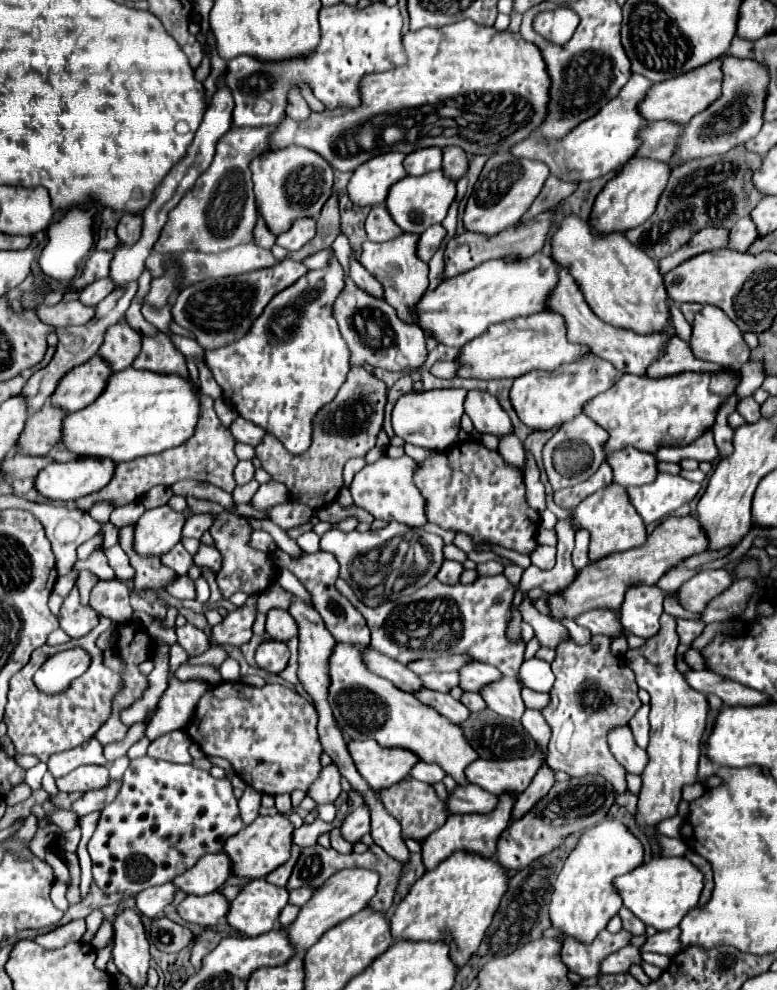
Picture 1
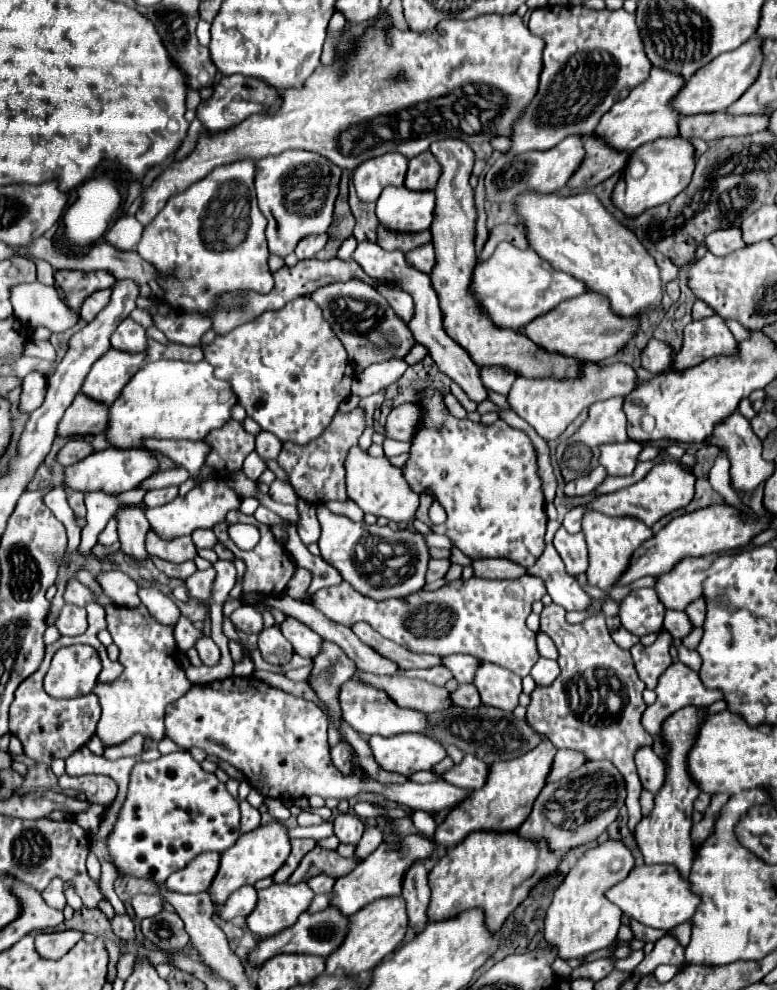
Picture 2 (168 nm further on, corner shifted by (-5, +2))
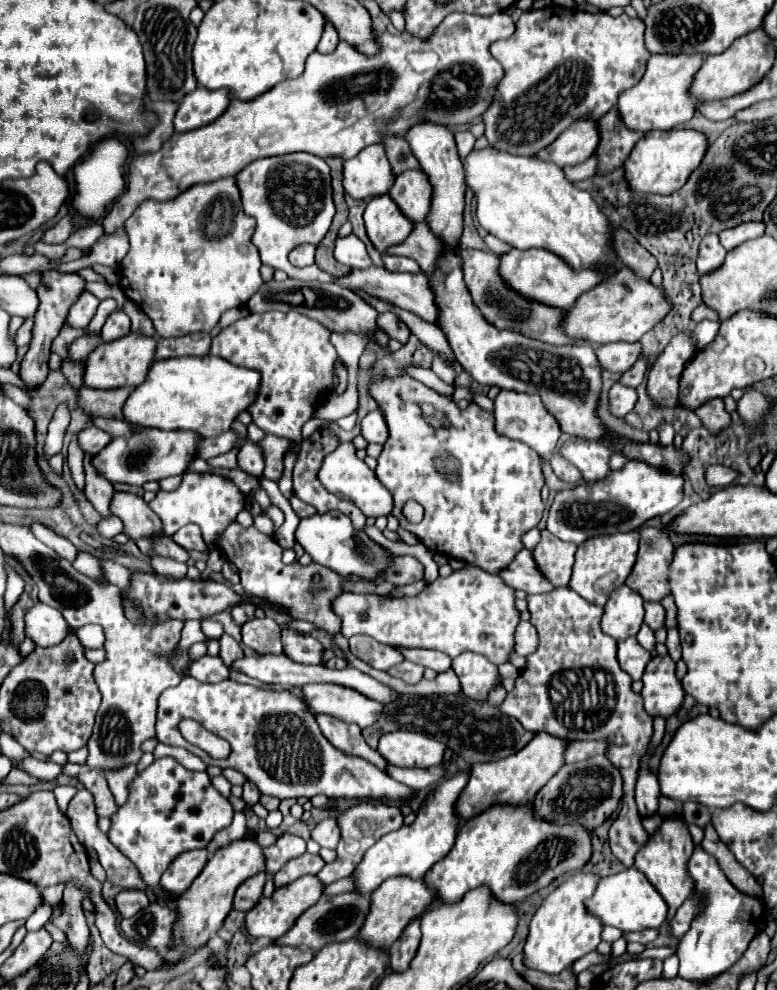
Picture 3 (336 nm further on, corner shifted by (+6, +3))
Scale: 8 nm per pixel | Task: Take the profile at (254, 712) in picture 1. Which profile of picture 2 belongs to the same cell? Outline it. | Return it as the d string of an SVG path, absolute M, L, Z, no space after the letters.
M227 677L207 685L191 687L175 705L167 707L165 735L181 749L199 747L207 755L217 755L237 767L247 783L263 797L291 801L299 797L319 795L323 799L351 799L359 793L375 793L399 805L441 811L463 803L471 791L455 787L447 781L437 783L405 783L381 787L369 777L363 781L357 773L343 777L331 763L327 745L327 715L323 709L307 699L285 693L255 677Z

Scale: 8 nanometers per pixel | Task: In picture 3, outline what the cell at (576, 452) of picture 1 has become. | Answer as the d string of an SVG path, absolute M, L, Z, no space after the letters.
M614 384L610 390L610 404L612 404L612 414L624 418L628 412L632 412L632 408L636 406L636 388L624 386L624 384Z

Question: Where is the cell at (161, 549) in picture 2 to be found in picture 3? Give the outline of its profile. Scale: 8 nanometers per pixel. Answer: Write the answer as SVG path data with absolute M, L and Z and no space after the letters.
M114 490L110 500L110 512L124 522L124 532L132 540L162 532L162 524L158 516L150 510L150 506L138 494Z

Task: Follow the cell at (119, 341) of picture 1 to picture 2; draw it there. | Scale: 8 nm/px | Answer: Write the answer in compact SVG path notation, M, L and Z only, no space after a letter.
M127 317L111 335L111 347L127 353L143 353L147 347L145 329L139 323L135 323L131 317Z

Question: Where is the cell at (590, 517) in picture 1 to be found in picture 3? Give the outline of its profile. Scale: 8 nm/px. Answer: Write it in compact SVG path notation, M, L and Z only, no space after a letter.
M626 532L626 534L612 534L612 536L598 536L592 540L586 540L584 544L578 546L576 552L576 564L570 580L570 588L578 592L584 600L596 606L604 606L610 592L620 588L624 580L628 578L634 562L636 562L636 552L638 552L638 540L640 534L636 532Z

